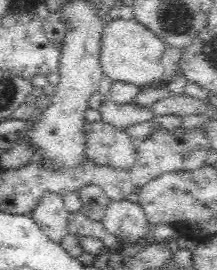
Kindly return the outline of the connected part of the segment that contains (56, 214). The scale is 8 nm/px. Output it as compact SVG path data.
M46 191L40 197L31 217L52 241L60 243L60 239L67 234L66 219L69 213L65 210L62 196L55 191Z

